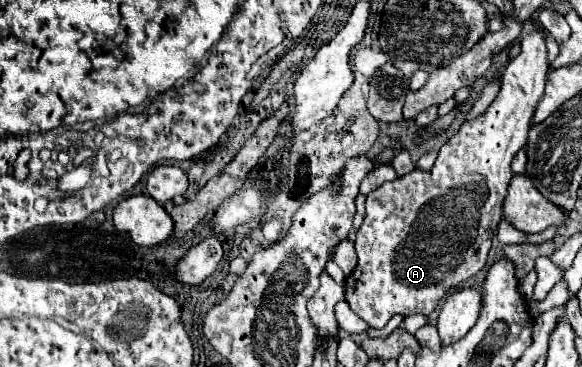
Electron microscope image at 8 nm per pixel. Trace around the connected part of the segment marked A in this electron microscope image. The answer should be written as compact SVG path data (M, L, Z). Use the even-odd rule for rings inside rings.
M535 28L521 40L521 54L509 62L497 98L483 114L465 122L461 130L441 146L435 166L429 172L413 170L367 194L365 220L355 240L359 262L345 280L345 300L371 328L383 328L393 314L429 316L451 288L469 280L485 266L493 232L503 218L501 208L511 180L511 160L527 144L527 132L535 106L543 96L547 72L545 34Z

